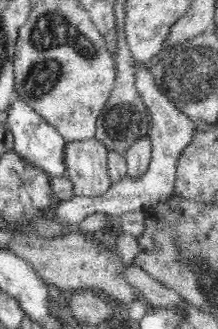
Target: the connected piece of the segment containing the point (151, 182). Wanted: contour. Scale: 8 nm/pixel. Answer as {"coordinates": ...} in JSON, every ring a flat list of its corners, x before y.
{"coordinates":[[136,61,135,85,151,118,148,135,152,141,152,158,148,170,142,176,126,176,120,178,118,182,111,183,110,189,104,192,103,196,74,197,71,200,60,201,51,206,50,217,58,216,58,220,68,226,82,222,84,218,95,212,105,213,118,219,120,214,144,211,152,205,160,205,175,193,177,160,198,131,194,129,194,121,191,117,178,109,160,92,154,82,150,64]]}

